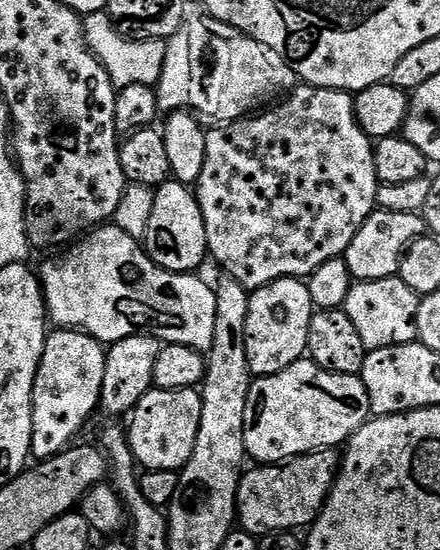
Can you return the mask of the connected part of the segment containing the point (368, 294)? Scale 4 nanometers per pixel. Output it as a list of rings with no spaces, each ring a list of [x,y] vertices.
[[[399,277],[353,282],[346,307],[362,337],[364,348],[370,352],[417,342],[416,322],[421,298]]]

